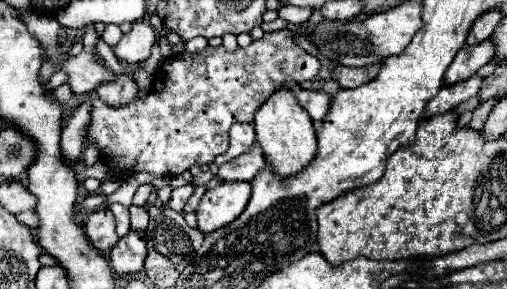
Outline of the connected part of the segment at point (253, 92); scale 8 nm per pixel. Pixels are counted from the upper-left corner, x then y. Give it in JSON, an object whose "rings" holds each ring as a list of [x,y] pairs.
{"rings":[[[291,30],[265,32],[263,38],[253,40],[247,48],[237,48],[235,52],[223,46],[207,46],[201,54],[181,52],[171,60],[161,64],[159,76],[153,82],[151,92],[145,98],[135,98],[129,104],[111,108],[103,100],[93,100],[89,140],[99,144],[101,156],[111,168],[111,172],[149,172],[155,176],[179,176],[193,166],[211,164],[219,154],[229,148],[229,128],[233,122],[253,124],[255,112],[281,88],[295,88],[317,76],[321,64],[319,60],[295,44]]]}

